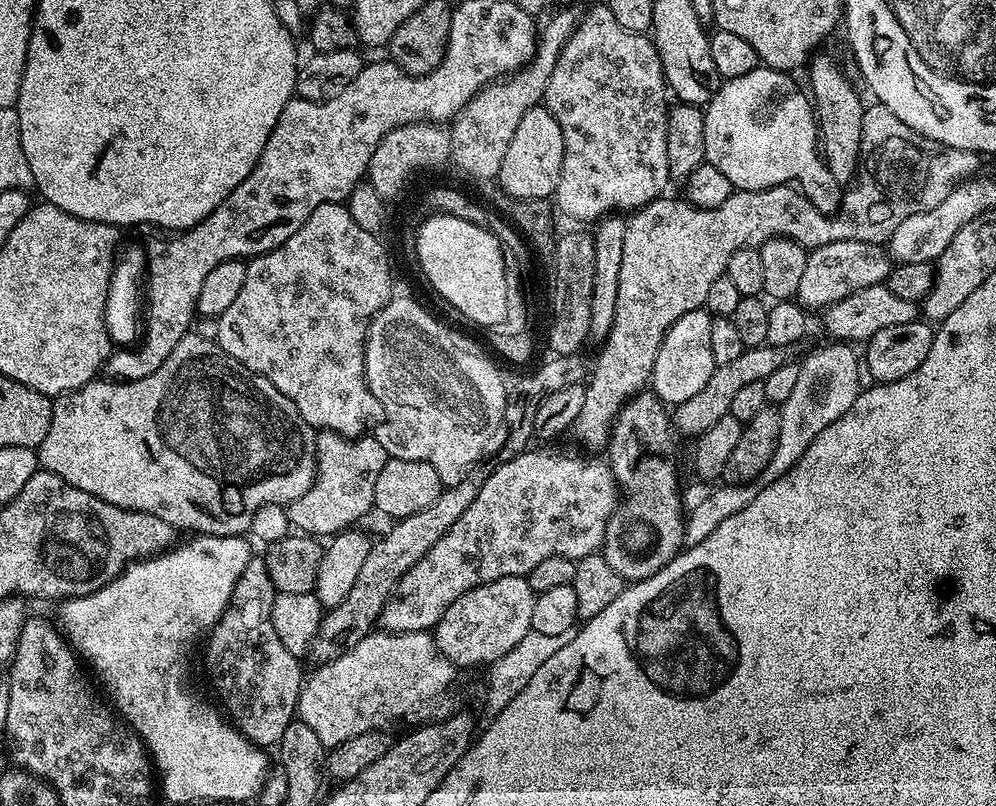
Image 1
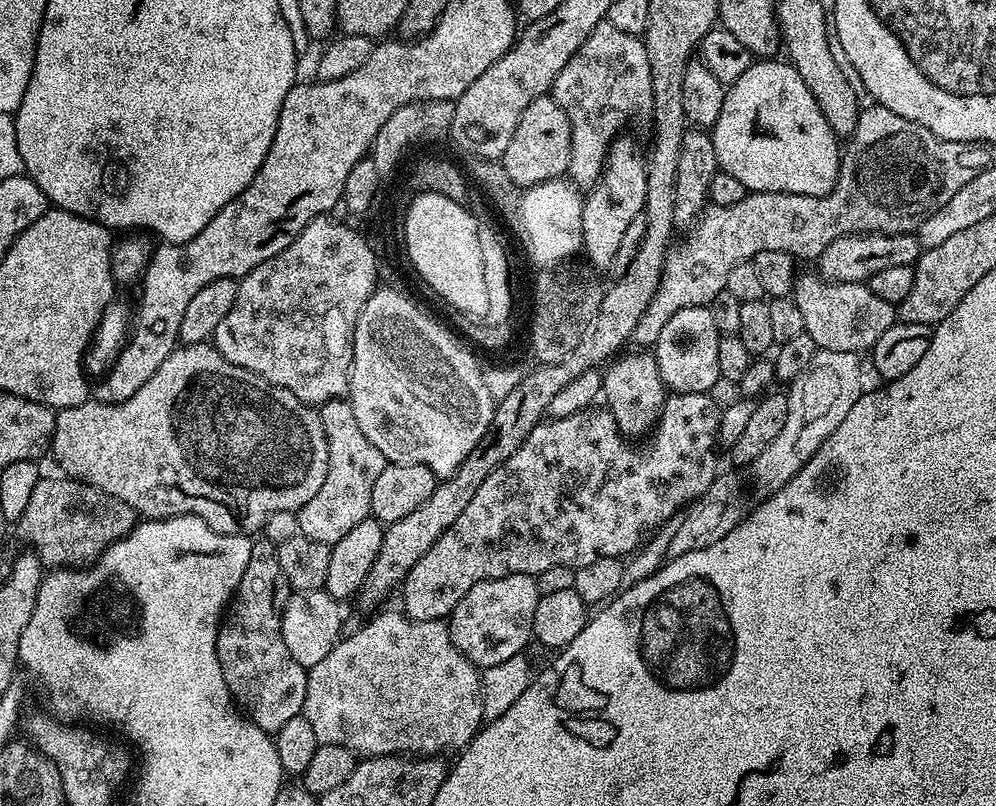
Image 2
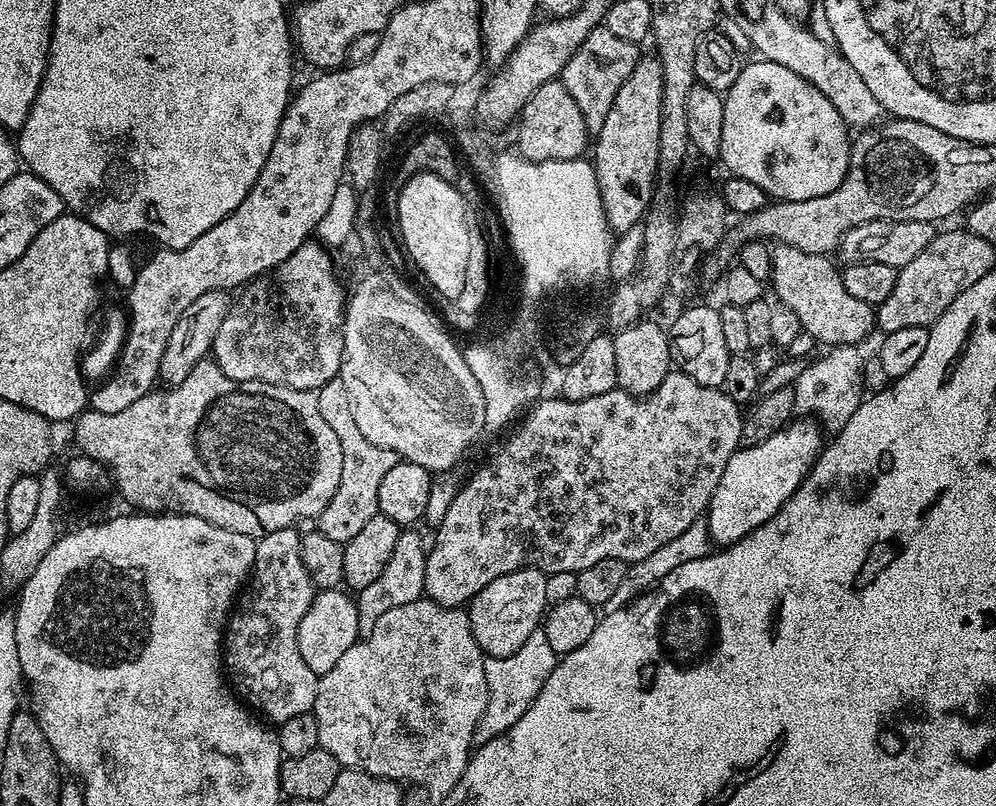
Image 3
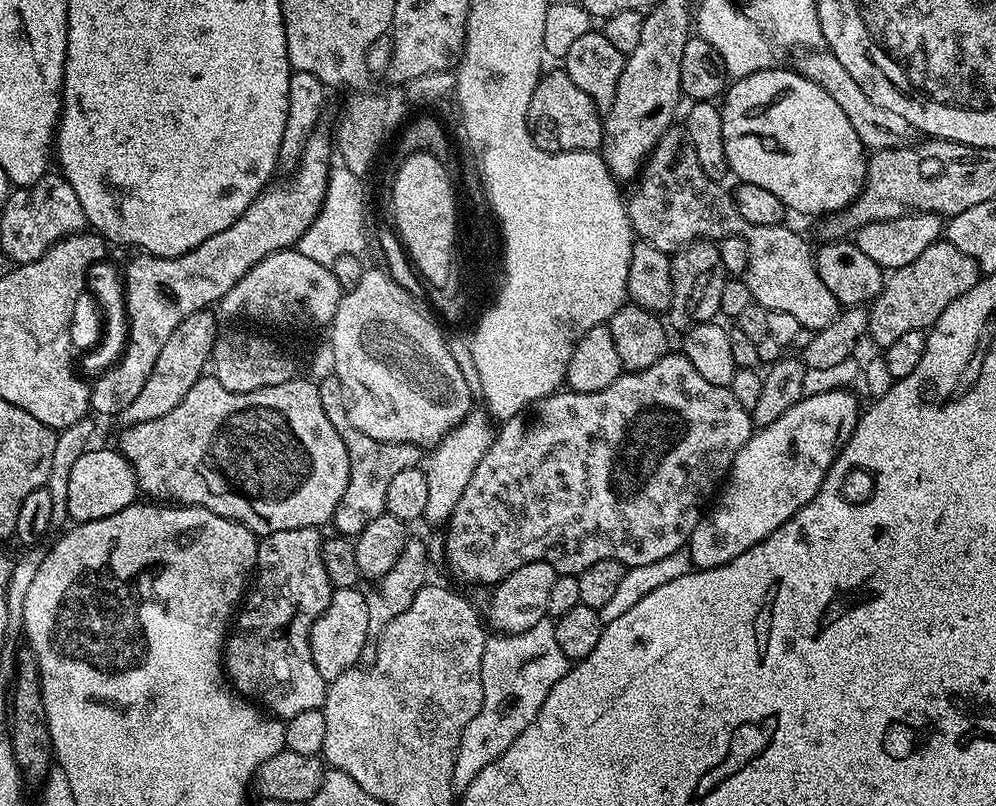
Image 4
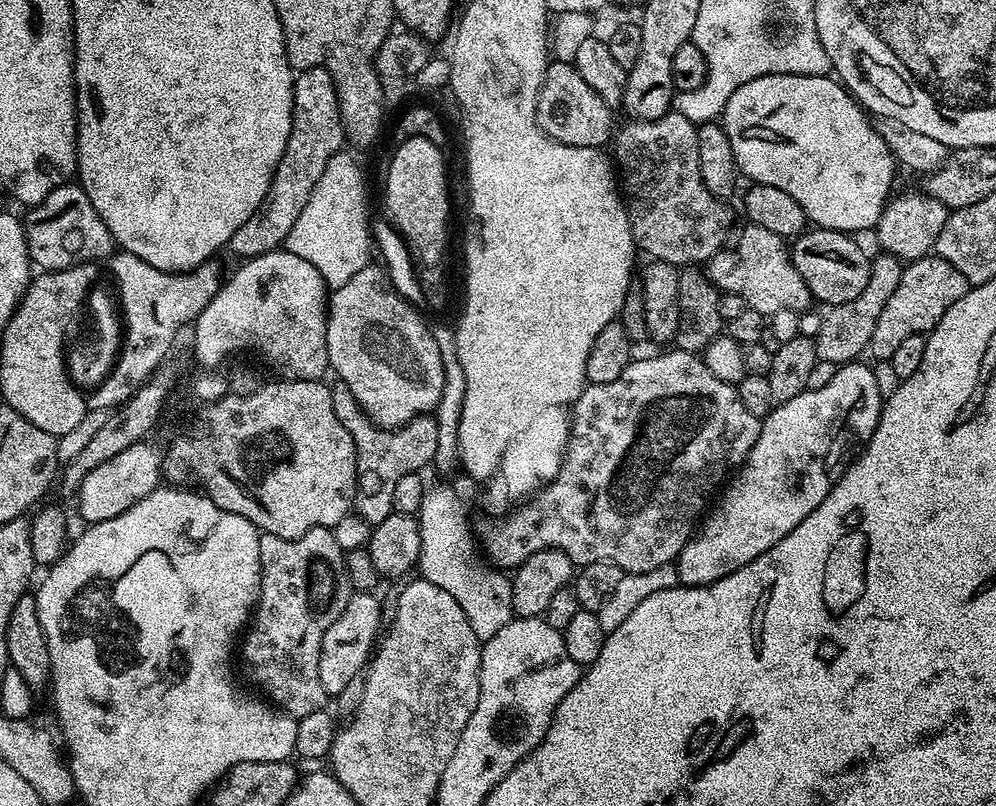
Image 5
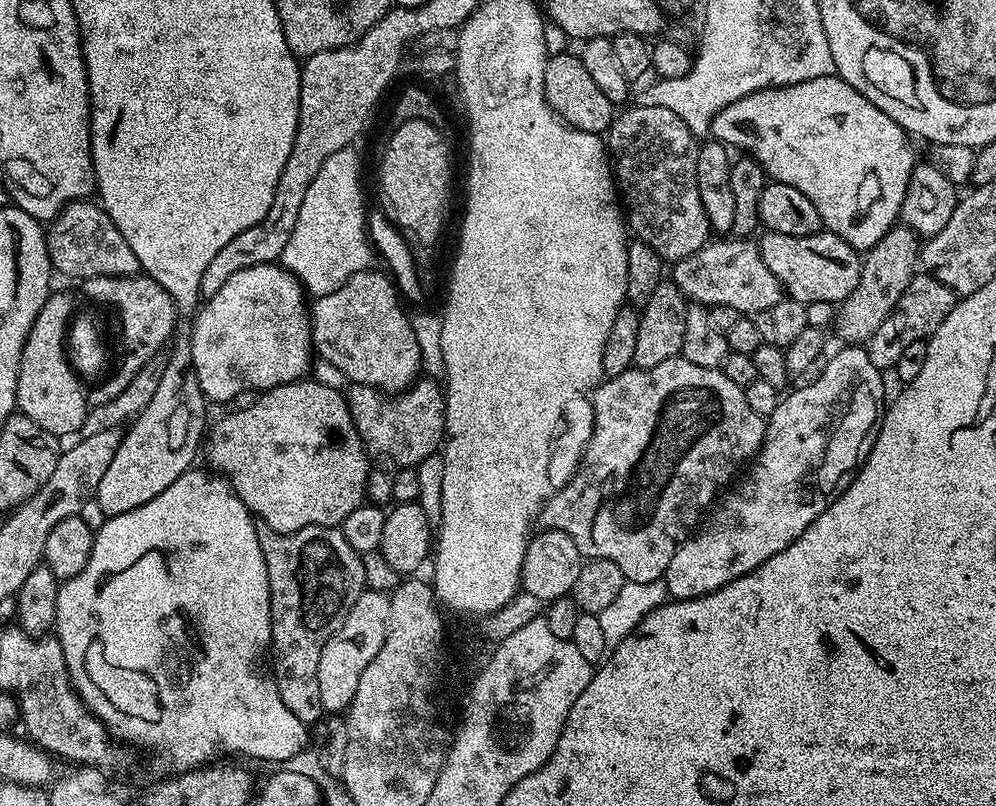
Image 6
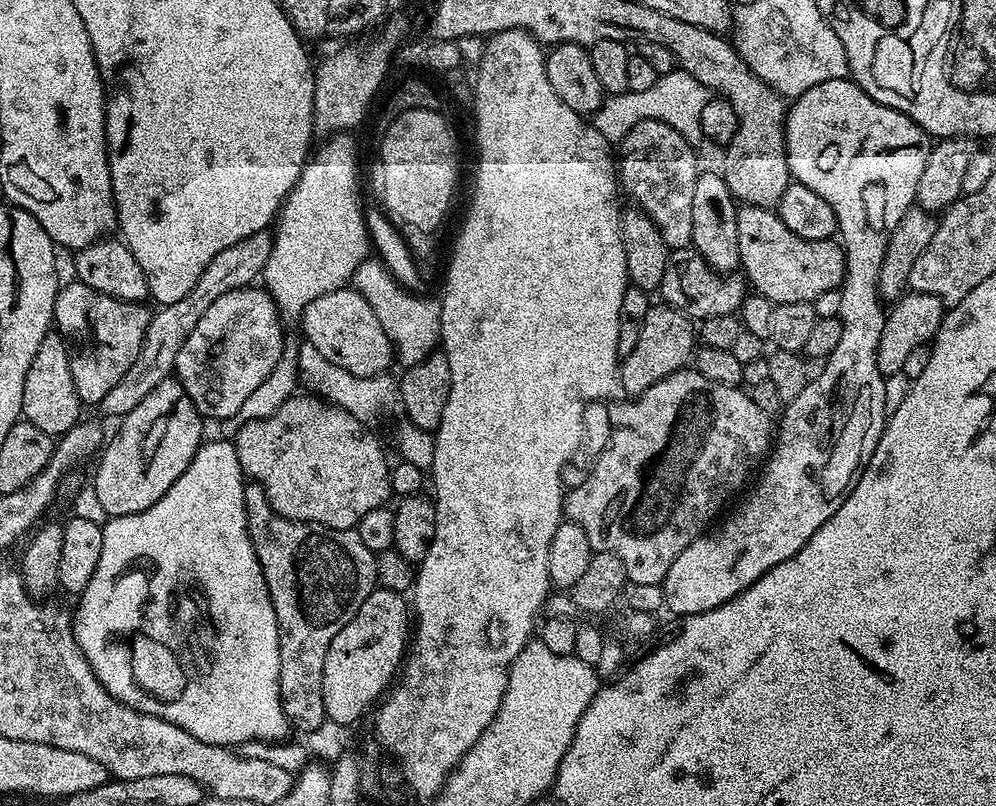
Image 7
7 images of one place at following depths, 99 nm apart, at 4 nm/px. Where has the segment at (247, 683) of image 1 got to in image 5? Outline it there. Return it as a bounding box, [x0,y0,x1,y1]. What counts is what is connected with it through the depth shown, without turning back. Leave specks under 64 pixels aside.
[238,528,354,718]

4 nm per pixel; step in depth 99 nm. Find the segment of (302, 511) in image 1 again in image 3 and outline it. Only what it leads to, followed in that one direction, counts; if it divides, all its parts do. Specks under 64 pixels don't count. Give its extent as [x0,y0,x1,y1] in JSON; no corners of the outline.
[316,378,398,544]

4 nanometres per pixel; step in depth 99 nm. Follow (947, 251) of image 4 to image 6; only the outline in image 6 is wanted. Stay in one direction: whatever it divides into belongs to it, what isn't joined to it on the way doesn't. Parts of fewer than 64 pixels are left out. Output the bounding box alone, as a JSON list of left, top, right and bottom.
[866,274,957,370]

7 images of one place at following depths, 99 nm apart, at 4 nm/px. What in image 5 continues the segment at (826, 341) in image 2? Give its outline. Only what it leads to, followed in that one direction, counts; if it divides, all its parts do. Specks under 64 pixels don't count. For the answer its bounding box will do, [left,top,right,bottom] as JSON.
[612,110,814,318]

